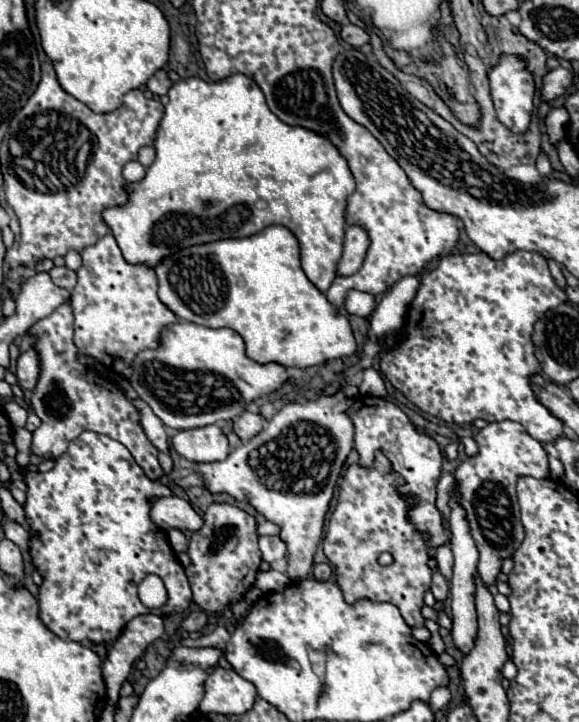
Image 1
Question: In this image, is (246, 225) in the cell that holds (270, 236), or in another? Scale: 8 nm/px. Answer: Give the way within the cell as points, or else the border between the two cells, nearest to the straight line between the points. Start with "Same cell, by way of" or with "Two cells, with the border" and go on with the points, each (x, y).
Two cells, with the border (232, 239), (241, 239), (241, 237), (255, 235), (255, 233), (259, 233), (259, 231), (269, 227), (269, 225), (284, 225), (289, 229)

